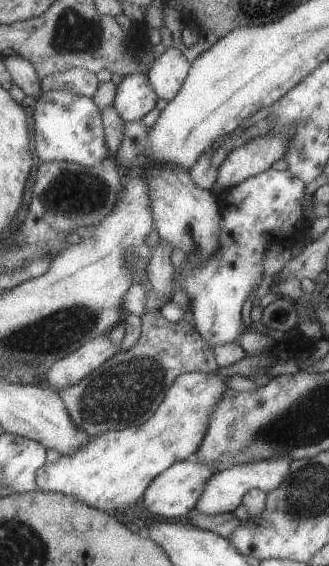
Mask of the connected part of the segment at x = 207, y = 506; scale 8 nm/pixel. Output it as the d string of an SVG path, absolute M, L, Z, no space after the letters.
M270 459L270 461L250 461L244 465L236 465L227 470L218 470L210 477L210 481L206 481L206 487L202 491L202 495L198 498L195 509L202 515L222 515L223 513L232 513L240 505L243 504L243 497L250 489L258 488L266 493L278 489L278 485L282 485L282 481L286 479L288 473L288 459Z

